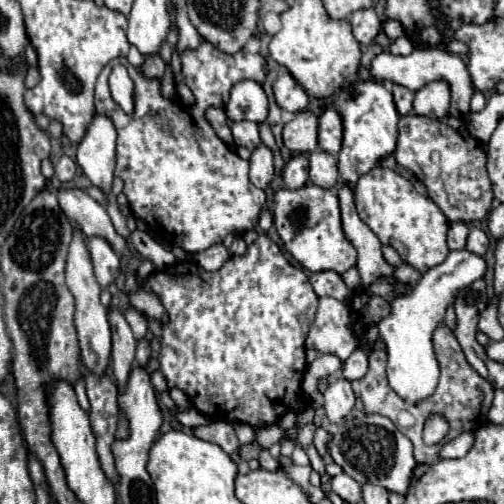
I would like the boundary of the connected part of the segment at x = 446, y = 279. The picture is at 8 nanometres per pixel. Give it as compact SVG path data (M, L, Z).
M451 251L441 265L435 265L433 269L423 273L409 295L395 299L391 303L391 315L379 321L379 339L385 343L387 349L389 385L407 403L419 403L435 391L439 365L433 353L433 331L443 321L445 309L453 303L457 291L481 279L485 275L485 269L487 265L483 257L469 251Z

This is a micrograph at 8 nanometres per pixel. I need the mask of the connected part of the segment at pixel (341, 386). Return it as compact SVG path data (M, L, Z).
M337 379L325 391L325 411L331 423L341 423L355 407L355 395L347 379Z

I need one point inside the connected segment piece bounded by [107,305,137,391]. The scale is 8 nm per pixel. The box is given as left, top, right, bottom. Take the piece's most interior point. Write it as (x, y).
(124, 345)

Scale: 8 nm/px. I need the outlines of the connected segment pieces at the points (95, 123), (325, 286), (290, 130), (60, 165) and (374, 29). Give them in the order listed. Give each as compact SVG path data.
M95 113L85 131L85 137L77 145L77 163L91 179L91 183L99 187L103 193L111 189L113 181L115 141L117 131L111 117Z
M333 271L313 273L309 281L319 297L335 297L339 301L349 301L353 297L353 291L343 283L343 277L339 273Z
M299 111L295 115L293 121L289 121L285 127L283 127L283 143L287 149L291 149L293 153L311 153L315 151L319 145L317 145L317 117L311 113L311 111Z
M61 157L55 165L55 177L61 181L61 183L69 183L73 177L75 177L75 171L77 171L77 165L73 159L69 157Z
M369 7L369 9L359 9L359 11L355 11L355 13L349 17L349 23L351 23L351 27L353 27L355 39L357 39L359 43L365 43L365 45L373 43L375 37L377 37L377 33L379 33L379 29L381 29L381 21L379 21L375 9L371 9L371 7Z

